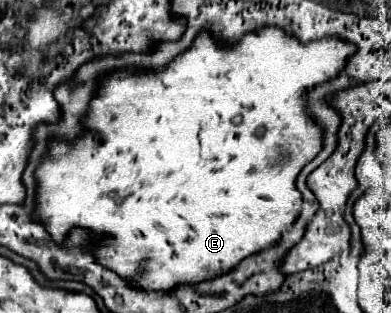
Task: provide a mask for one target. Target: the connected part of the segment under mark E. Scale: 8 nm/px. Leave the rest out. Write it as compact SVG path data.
M268 27L262 31L254 31L250 35L244 35L238 47L226 47L226 49L218 47L218 43L208 33L202 33L196 37L194 45L186 53L178 55L162 71L146 71L146 73L120 71L120 73L112 73L104 77L100 81L98 97L94 97L90 103L90 111L86 117L88 131L84 133L86 137L84 147L78 147L78 141L74 141L72 145L64 141L52 141L46 159L36 169L36 179L38 179L38 195L36 195L38 205L34 213L38 215L36 219L46 223L50 235L58 243L66 237L66 231L70 231L70 227L86 227L98 235L110 233L112 239L104 237L94 251L94 255L98 255L96 257L98 263L116 271L132 285L148 289L148 291L170 289L180 283L198 283L198 279L212 279L216 275L222 275L224 271L230 271L244 257L260 249L272 247L280 239L282 231L296 221L300 213L300 205L302 205L302 197L294 185L296 175L322 149L322 129L310 119L310 115L306 115L304 91L314 87L316 83L322 83L338 75L338 71L342 71L342 65L346 65L346 59L354 51L356 49L350 43L342 43L334 37L326 37L326 39L310 41L310 43L298 43L298 39L286 35L278 27Z

